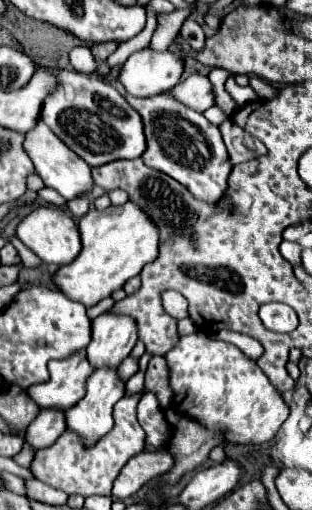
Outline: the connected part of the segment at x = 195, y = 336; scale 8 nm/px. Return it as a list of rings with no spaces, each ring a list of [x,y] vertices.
[[[201,331],[181,337],[171,351],[165,355],[169,363],[169,381],[175,393],[173,409],[181,411],[209,429],[223,429],[225,437],[235,437],[235,443],[265,443],[275,437],[277,429],[289,415],[289,407],[281,393],[271,385],[257,363],[247,359],[235,345],[213,339]]]

